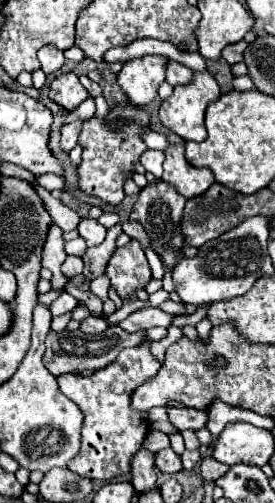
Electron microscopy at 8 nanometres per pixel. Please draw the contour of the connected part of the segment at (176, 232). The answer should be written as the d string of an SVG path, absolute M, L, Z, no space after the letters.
M155 181L155 183L149 183L145 189L141 189L139 199L129 213L129 221L137 221L145 229L145 233L151 239L151 247L171 271L183 259L183 253L181 253L185 247L185 237L181 233L183 207L185 207L185 199L177 193L173 185L167 185L165 181Z

